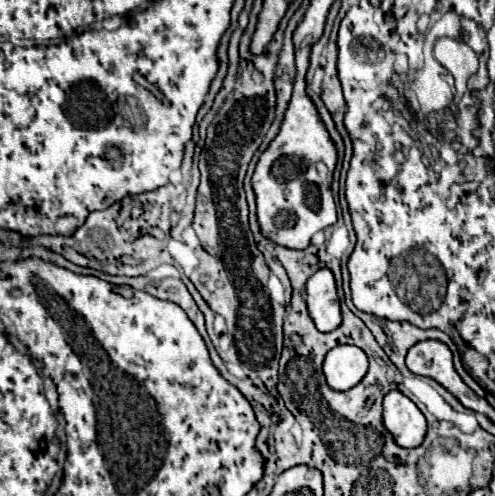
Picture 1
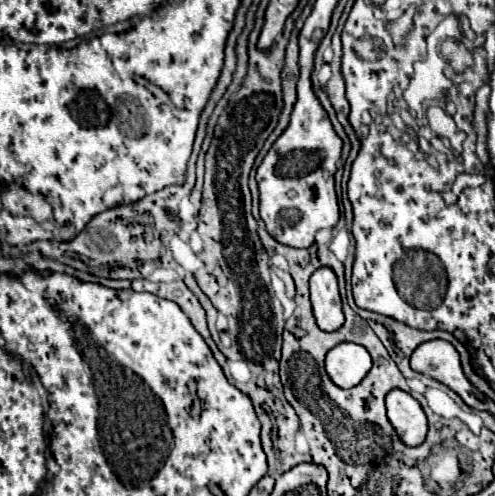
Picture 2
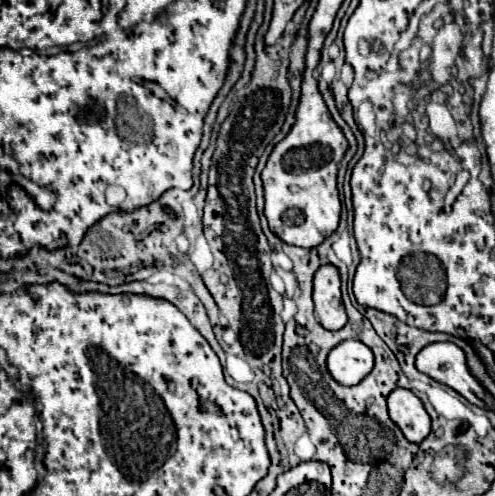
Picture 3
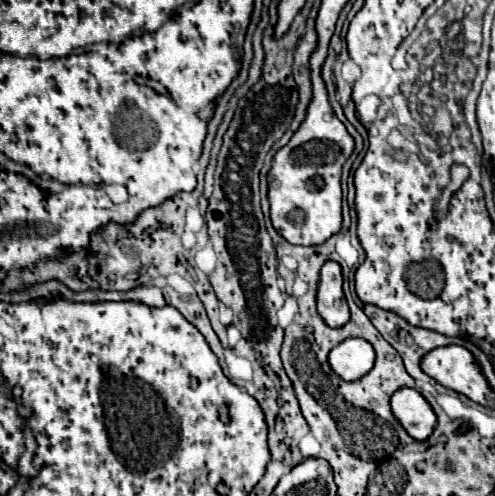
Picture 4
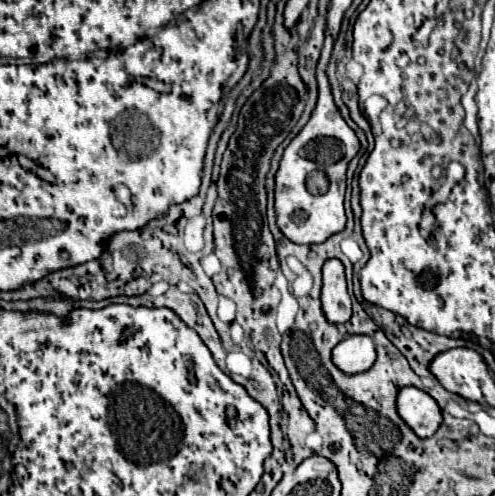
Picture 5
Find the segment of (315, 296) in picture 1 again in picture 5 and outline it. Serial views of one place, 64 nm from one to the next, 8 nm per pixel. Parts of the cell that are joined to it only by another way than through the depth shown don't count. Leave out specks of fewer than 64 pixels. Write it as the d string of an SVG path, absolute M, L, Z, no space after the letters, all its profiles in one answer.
M332 258L326 260L322 266L322 312L330 324L342 326L352 316L350 296L346 290L346 278L344 278L344 266L340 260Z

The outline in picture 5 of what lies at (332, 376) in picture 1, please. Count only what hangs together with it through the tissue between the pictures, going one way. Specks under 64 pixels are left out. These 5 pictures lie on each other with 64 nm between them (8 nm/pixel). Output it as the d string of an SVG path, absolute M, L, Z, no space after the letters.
M346 336L332 350L332 362L344 374L360 374L372 368L376 346L370 336Z

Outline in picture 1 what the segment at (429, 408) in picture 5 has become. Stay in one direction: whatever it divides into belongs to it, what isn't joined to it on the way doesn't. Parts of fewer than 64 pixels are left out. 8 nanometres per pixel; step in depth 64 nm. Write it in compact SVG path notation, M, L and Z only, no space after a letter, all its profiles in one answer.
M392 390L384 396L382 424L402 448L416 448L426 436L426 418L416 404L402 392Z

